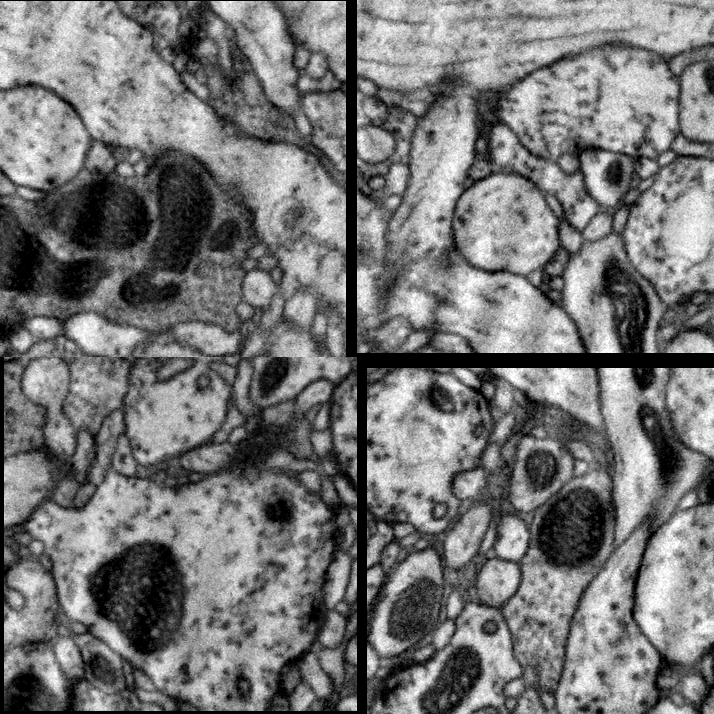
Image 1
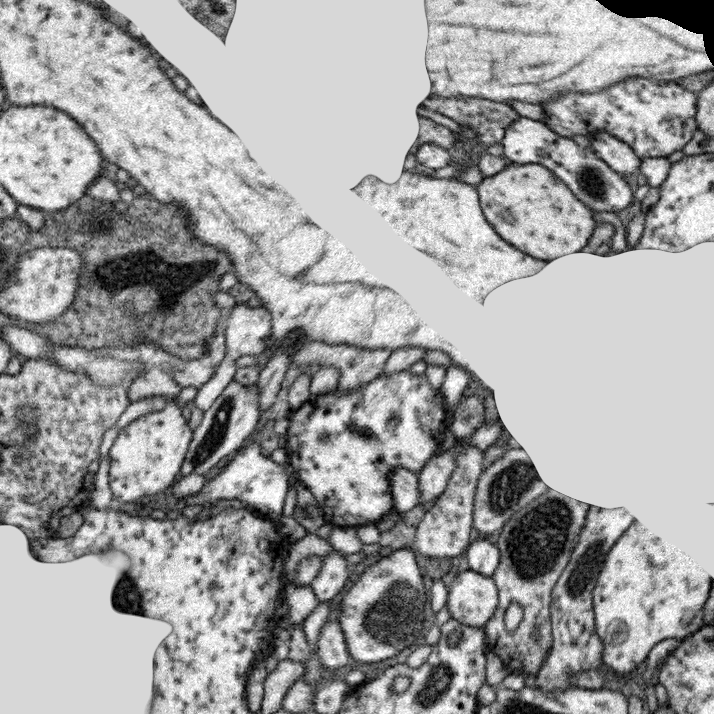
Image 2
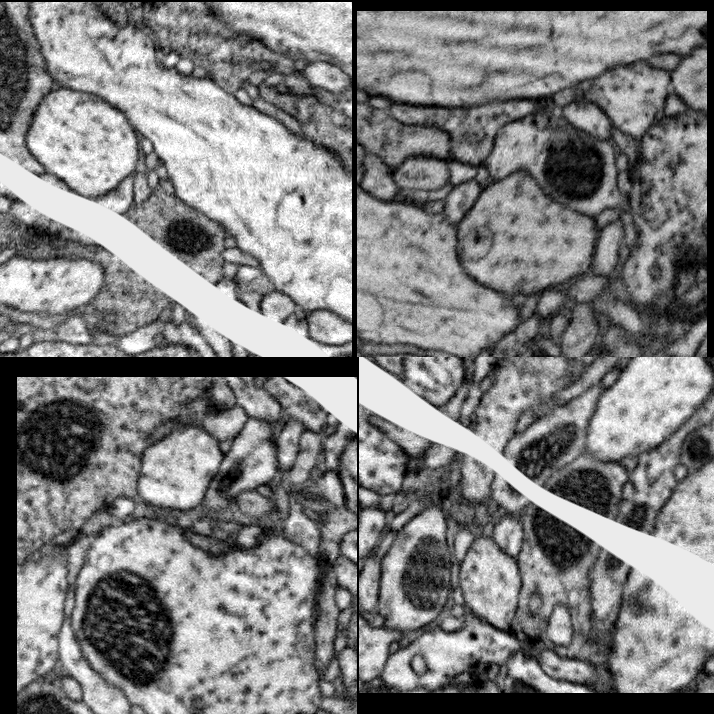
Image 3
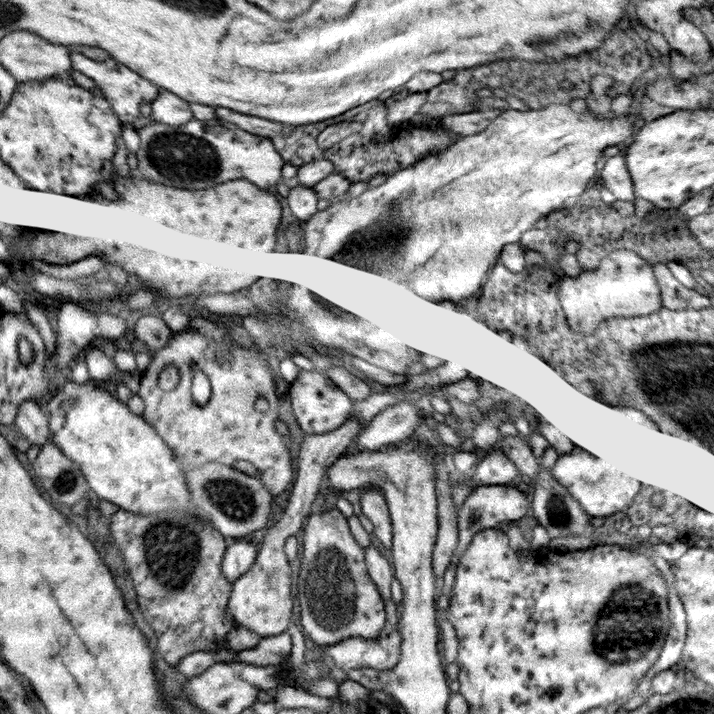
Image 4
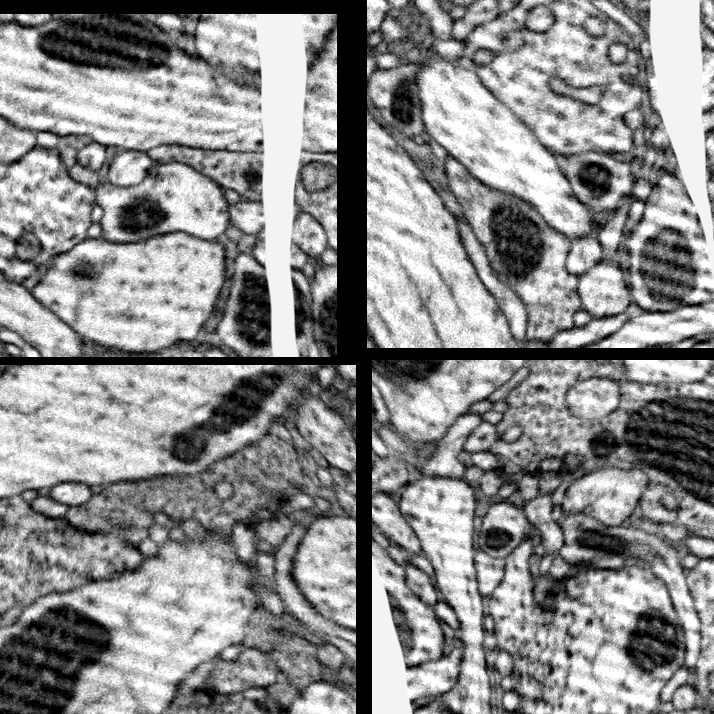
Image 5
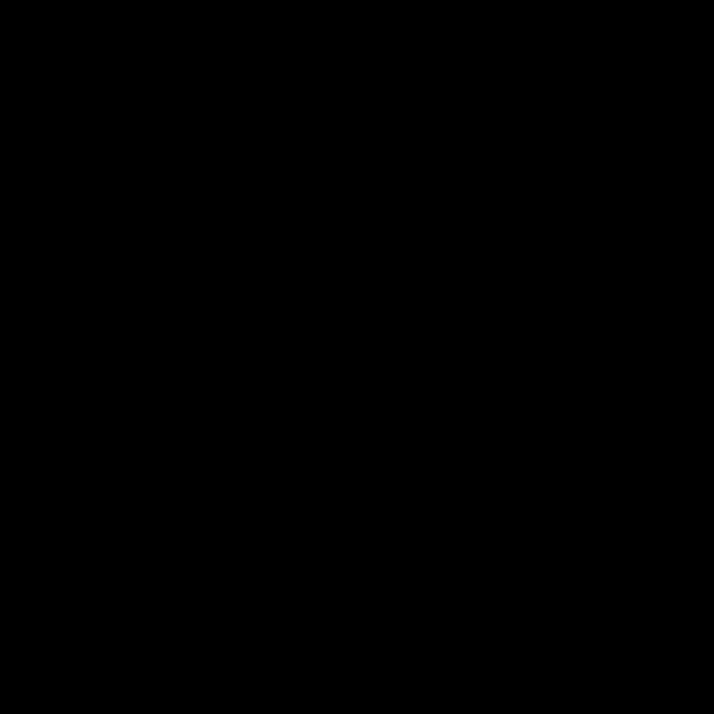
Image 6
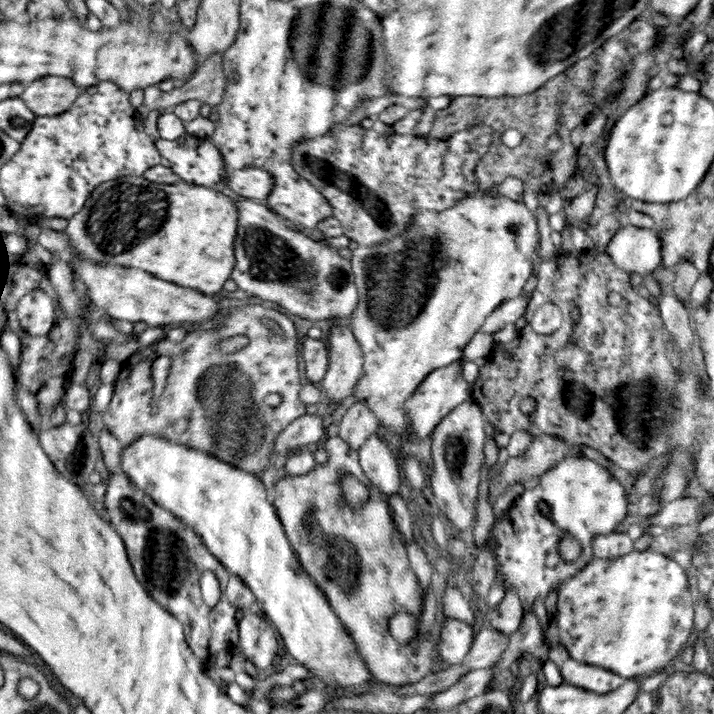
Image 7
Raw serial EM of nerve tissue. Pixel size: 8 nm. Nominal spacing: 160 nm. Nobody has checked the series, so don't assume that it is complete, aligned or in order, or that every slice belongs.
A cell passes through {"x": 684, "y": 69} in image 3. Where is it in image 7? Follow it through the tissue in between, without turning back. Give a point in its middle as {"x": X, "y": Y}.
{"x": 51, "y": 96}

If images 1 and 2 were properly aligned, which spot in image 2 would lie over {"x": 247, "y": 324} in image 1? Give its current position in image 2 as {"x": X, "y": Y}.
{"x": 236, "y": 346}

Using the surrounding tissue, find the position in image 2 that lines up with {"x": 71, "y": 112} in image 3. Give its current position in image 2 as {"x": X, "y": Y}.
{"x": 38, "y": 134}

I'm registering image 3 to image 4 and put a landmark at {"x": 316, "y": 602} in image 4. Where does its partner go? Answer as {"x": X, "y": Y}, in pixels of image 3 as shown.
{"x": 438, "y": 586}

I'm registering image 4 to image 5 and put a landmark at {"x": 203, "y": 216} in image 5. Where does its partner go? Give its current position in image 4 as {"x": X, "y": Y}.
{"x": 251, "y": 174}

